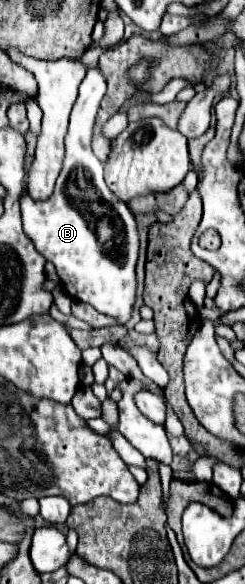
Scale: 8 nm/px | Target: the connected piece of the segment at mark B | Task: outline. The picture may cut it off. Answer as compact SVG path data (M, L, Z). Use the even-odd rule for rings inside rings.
M98 67L88 69L88 73L80 85L80 93L78 93L78 99L74 103L72 115L70 115L70 127L68 127L68 135L66 135L66 155L64 155L62 171L56 179L56 189L48 201L32 201L28 197L20 197L20 209L22 209L24 231L34 241L38 253L42 253L46 257L46 261L54 263L64 291L72 299L84 301L84 303L92 305L96 311L100 311L108 317L114 317L118 321L118 325L126 325L130 315L132 315L134 301L136 301L136 261L138 261L138 245L140 243L138 243L138 231L136 231L134 215L130 213L126 203L122 203L106 187L104 177L102 177L102 163L98 161L98 157L92 153L92 147L90 147L94 117L96 117L96 111L98 111L98 105L100 105L104 93L106 93L106 79L104 79L102 71ZM80 209L104 209L106 217L110 217L110 225L118 225L116 241L112 245L100 243L100 239L96 235L94 217L84 215Z

